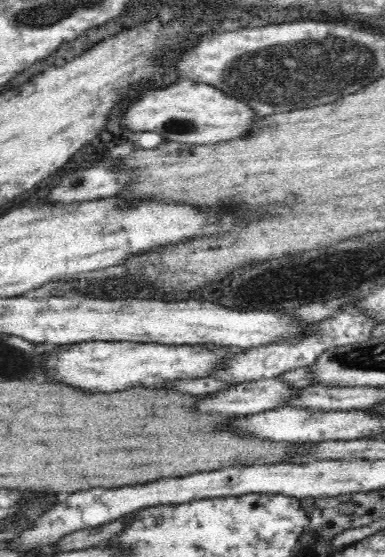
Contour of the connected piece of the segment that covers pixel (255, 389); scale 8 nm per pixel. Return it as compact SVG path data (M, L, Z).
M278 376L244 381L209 395L201 395L196 408L204 414L251 415L284 407L297 390L286 385Z

